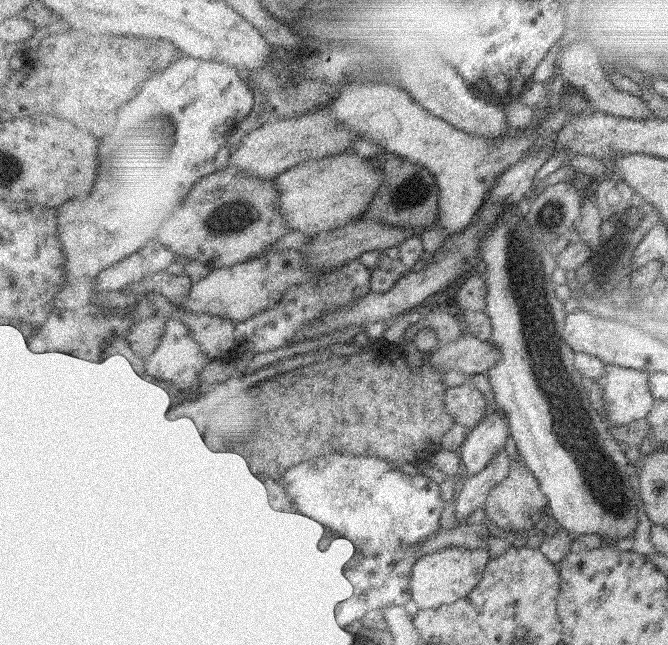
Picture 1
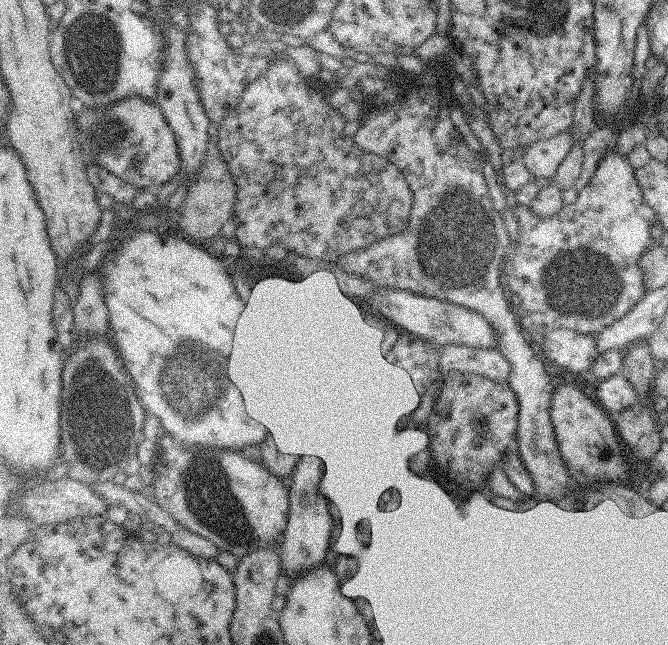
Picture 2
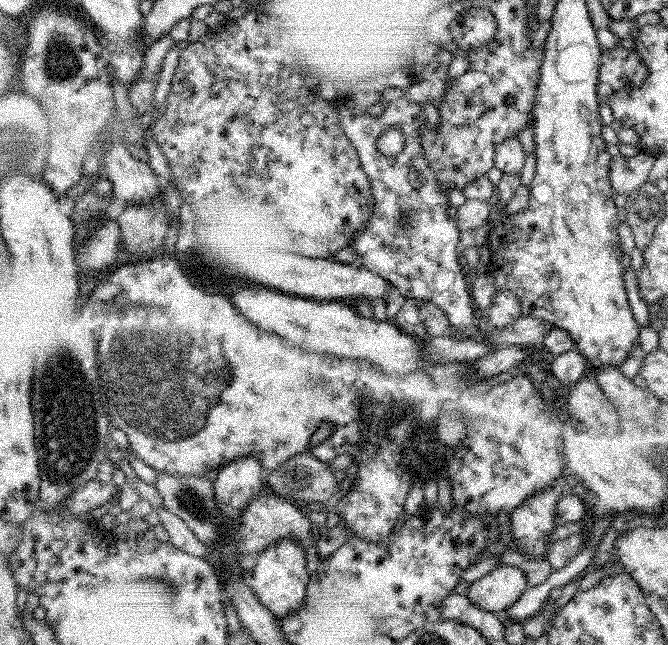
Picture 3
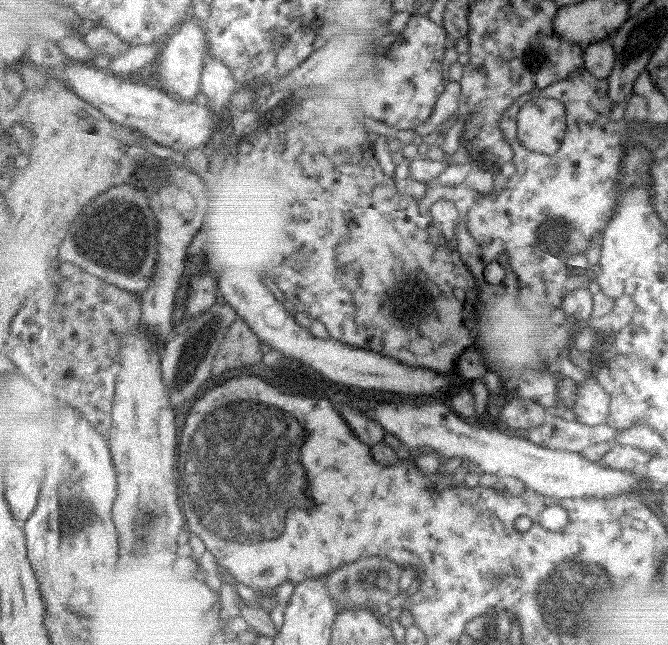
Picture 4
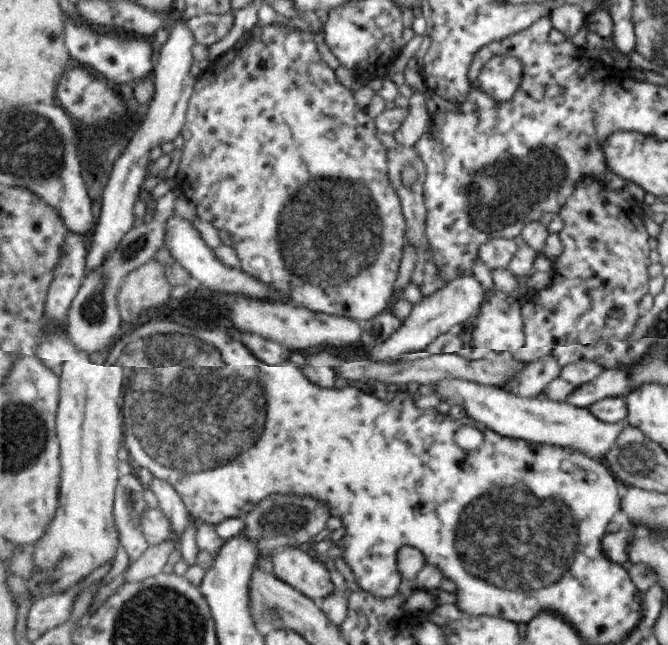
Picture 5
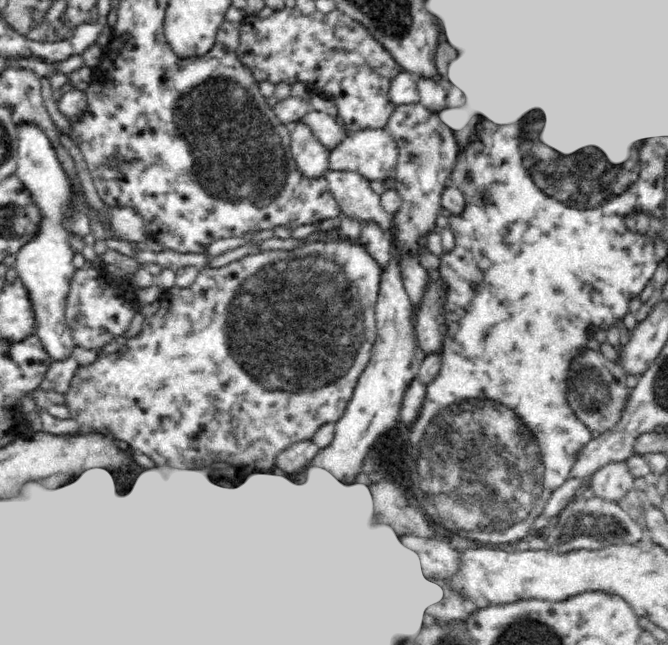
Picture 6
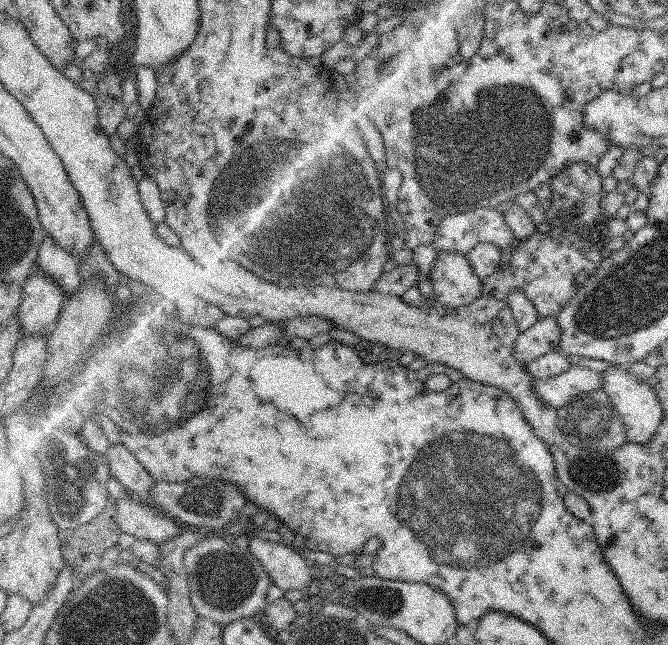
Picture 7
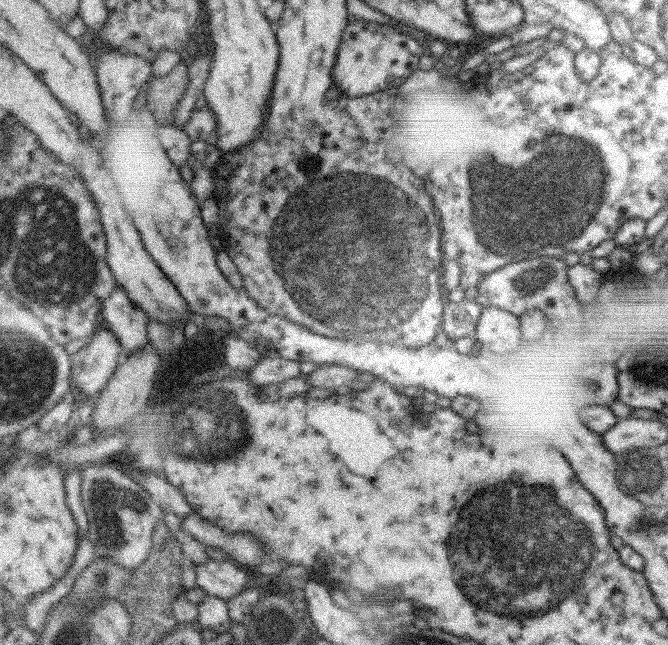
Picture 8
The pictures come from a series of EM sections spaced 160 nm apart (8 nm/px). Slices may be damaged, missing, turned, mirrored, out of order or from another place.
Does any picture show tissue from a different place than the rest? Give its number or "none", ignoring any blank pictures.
1

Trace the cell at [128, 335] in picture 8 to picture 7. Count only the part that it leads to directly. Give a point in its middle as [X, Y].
[65, 269]

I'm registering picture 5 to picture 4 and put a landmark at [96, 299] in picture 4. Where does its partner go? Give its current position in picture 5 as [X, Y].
[17, 219]

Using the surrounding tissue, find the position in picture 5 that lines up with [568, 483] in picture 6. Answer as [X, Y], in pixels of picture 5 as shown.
[177, 491]

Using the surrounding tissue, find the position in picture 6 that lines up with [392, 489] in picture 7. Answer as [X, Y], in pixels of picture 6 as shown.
[576, 215]

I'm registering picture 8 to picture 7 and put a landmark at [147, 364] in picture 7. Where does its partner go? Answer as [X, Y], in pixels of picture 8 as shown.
[200, 411]

